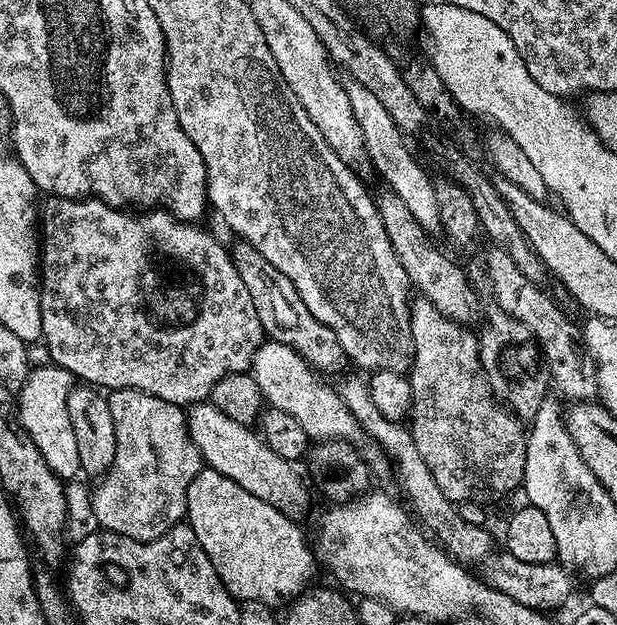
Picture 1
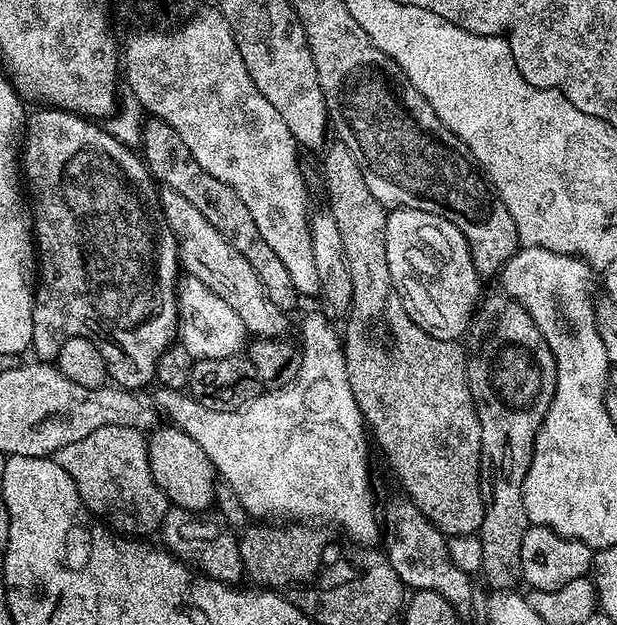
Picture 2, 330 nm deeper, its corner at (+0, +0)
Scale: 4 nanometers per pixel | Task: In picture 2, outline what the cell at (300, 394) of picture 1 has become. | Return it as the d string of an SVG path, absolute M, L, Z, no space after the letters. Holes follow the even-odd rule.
M185 275L179 281L176 306L178 343L186 346L186 354L190 354L193 361L230 358L245 351L250 333L245 328L242 318L238 318L238 314L234 314L234 309L222 302L222 298L218 298L218 294L214 294L214 290L210 290L198 278Z

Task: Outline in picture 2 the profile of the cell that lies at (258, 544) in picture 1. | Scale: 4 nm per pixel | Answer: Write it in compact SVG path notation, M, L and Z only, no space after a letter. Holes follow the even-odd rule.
M157 427L151 433L153 436L147 437L148 461L154 482L177 508L185 508L191 512L204 512L208 507L211 509L218 473L210 458L206 458L206 450L202 450L202 446L198 446L198 442L194 442L194 438L190 438L190 434L186 434L181 428L167 427Z

